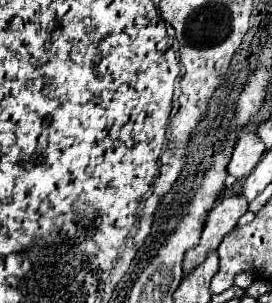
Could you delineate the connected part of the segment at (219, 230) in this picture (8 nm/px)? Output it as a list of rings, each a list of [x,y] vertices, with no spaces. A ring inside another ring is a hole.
[[[225,196],[211,212],[207,214],[199,244],[185,254],[183,274],[191,274],[197,264],[201,264],[209,252],[217,250],[223,236],[237,224],[237,218],[247,212],[247,202],[241,196]]]

